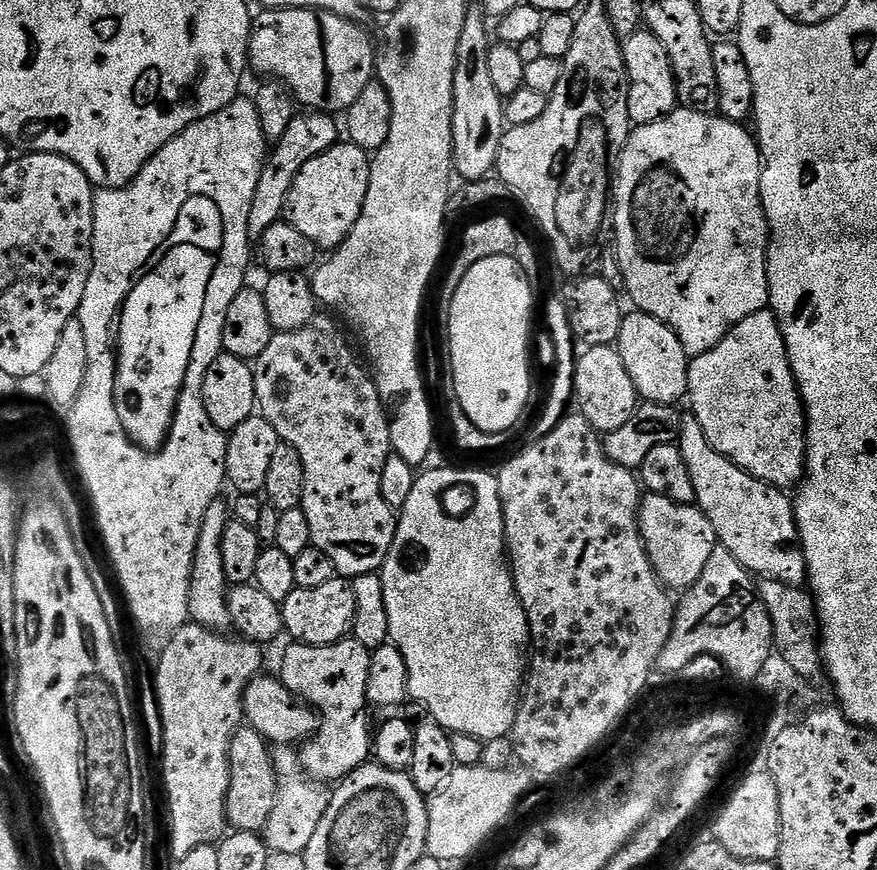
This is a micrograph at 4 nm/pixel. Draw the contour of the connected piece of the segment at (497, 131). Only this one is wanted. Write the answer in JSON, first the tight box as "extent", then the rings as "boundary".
{"extent":[452,6,506,181],"boundary":[[[480,6],[469,7],[466,18],[462,22],[462,38],[458,38],[458,58],[454,70],[454,122],[452,123],[452,166],[455,175],[461,181],[483,180],[496,167],[496,155],[506,131],[504,123],[505,97],[494,90],[494,82],[490,78],[490,62],[488,50],[490,39],[490,24]]]}

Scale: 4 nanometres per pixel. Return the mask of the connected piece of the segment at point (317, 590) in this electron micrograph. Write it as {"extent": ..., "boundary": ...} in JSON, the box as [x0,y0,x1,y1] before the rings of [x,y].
{"extent":[281,578,354,646],"boundary":[[[337,578],[322,586],[297,588],[281,604],[284,631],[289,641],[310,646],[330,646],[352,635],[354,626],[354,590],[352,580]]]}

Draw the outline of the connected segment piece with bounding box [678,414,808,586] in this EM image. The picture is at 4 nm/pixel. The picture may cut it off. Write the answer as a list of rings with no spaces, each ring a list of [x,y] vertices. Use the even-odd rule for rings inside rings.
[[[691,414],[681,419],[678,443],[686,470],[690,470],[690,478],[694,482],[695,505],[703,510],[706,518],[710,518],[719,547],[730,550],[730,554],[742,562],[744,569],[757,577],[803,585],[808,567],[800,545],[793,497],[785,489],[754,478],[718,454]]]

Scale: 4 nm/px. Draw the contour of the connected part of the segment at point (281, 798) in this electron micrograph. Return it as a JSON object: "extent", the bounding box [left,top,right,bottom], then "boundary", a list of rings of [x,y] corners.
{"extent":[262,745,329,854],"boundary":[[[275,745],[272,748],[272,765],[276,772],[276,805],[274,810],[270,810],[270,818],[262,833],[264,845],[269,853],[302,854],[306,846],[310,846],[310,838],[314,838],[314,830],[318,830],[322,814],[326,814],[329,793],[323,792],[319,783],[304,784],[306,773],[301,766],[299,751],[293,745]]]}

